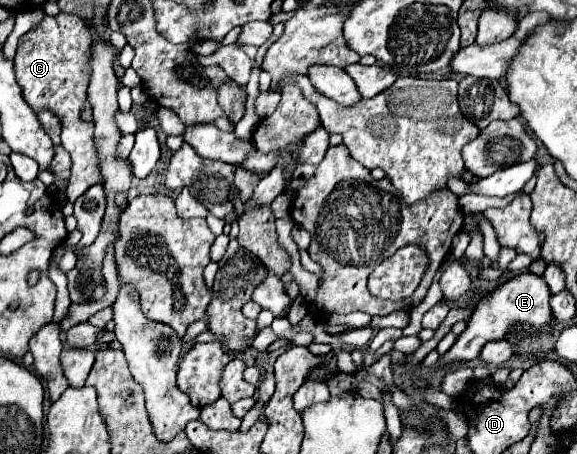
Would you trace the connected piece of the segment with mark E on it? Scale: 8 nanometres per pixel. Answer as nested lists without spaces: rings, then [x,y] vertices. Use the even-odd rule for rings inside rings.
[[[520,272],[508,282],[500,284],[492,292],[488,292],[480,304],[476,306],[466,330],[458,336],[456,344],[444,354],[440,364],[448,364],[452,360],[474,360],[486,342],[502,340],[514,326],[518,324],[530,324],[530,326],[544,326],[550,324],[550,290],[542,276],[536,276],[532,272]]]

